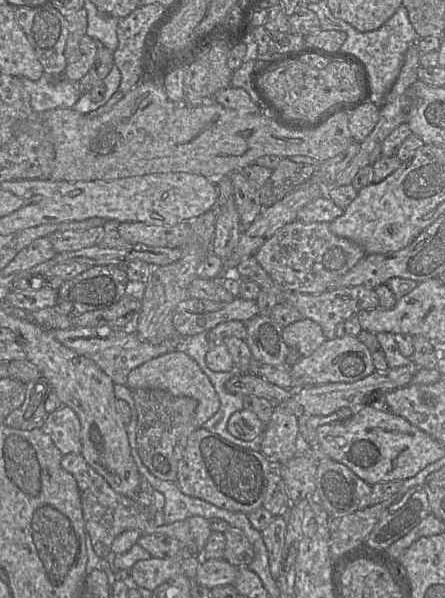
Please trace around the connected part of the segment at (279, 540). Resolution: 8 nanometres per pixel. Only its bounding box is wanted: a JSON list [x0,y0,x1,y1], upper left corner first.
[261,515,286,581]

